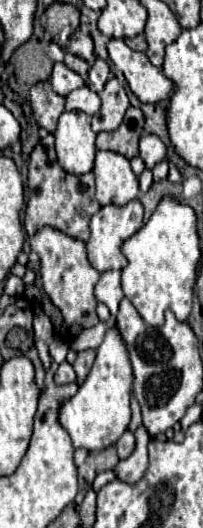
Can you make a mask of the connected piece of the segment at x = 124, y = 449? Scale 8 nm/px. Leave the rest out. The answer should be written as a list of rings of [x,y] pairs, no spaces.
[[[127,429],[127,431],[121,435],[121,439],[115,443],[115,447],[117,447],[119,459],[129,457],[129,455],[131,455],[131,451],[133,451],[133,447],[135,447],[135,437],[133,437],[133,433]]]

